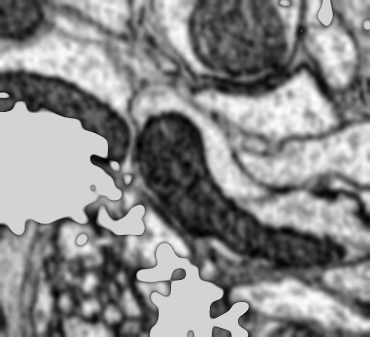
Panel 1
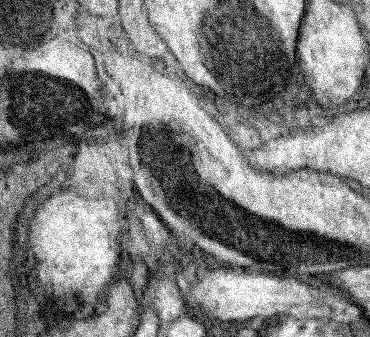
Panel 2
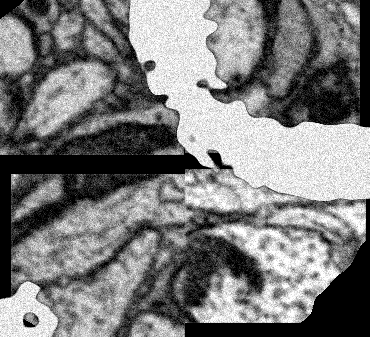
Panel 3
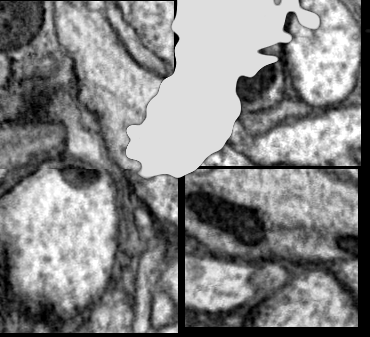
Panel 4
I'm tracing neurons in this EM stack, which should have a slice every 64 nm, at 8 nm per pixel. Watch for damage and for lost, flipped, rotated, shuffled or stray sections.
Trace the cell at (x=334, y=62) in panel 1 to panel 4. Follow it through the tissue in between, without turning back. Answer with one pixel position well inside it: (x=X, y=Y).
(x=323, y=43)

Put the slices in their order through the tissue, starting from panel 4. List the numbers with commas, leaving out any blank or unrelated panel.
4, 3, 2, 1

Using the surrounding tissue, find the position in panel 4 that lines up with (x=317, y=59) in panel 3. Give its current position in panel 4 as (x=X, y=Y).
(x=6, y=137)

